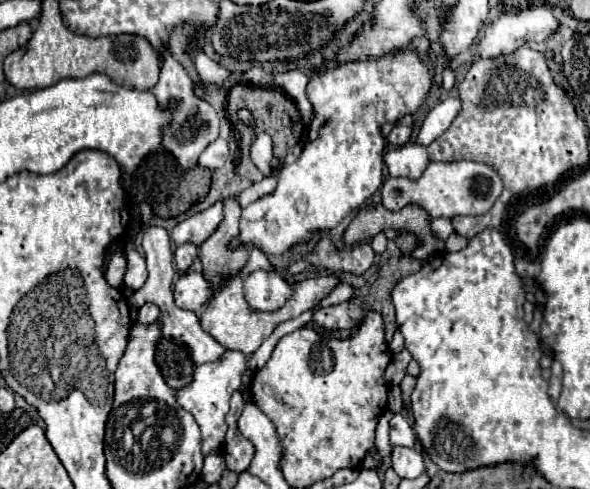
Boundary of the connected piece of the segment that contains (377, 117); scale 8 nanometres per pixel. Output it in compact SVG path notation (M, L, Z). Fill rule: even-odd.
M403 51L399 55L385 55L379 57L377 61L345 63L309 81L307 97L313 103L315 115L309 127L303 155L281 171L273 193L253 201L241 211L239 233L229 241L229 249L257 247L267 255L281 255L289 251L293 245L311 241L315 233L335 229L343 217L347 217L365 199L369 199L383 183L381 167L383 167L385 141L381 137L379 127L387 121L395 121L401 119L403 115L415 113L421 107L425 95L429 93L431 83L433 79L429 75L429 67L413 51Z

